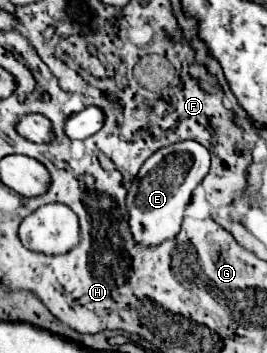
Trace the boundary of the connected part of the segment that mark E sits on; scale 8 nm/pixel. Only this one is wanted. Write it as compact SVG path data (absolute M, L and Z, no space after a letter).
M183 140L159 148L139 170L133 186L129 188L129 228L133 238L145 246L157 246L163 240L173 238L183 220L185 206L191 200L191 192L209 172L209 150L195 140Z

